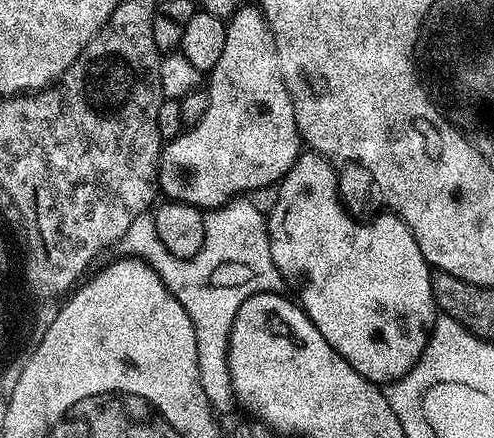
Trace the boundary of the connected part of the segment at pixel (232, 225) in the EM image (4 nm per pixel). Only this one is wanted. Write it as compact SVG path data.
M236 196L222 206L206 211L203 219L205 224L205 240L201 248L192 258L178 258L161 244L155 231L155 219L150 213L137 216L133 224L129 224L129 232L125 232L121 243L122 253L143 259L147 265L157 272L157 276L165 284L165 288L189 312L189 320L193 320L193 332L197 336L197 368L201 376L201 389L205 391L205 400L209 400L211 409L216 415L223 416L231 409L236 409L235 393L229 376L229 360L227 359L227 341L231 335L231 325L237 316L237 308L249 296L279 292L284 289L283 277L277 272L277 264L273 264L273 252L269 252L269 236L267 235L267 219L265 214L253 208L246 197Z

